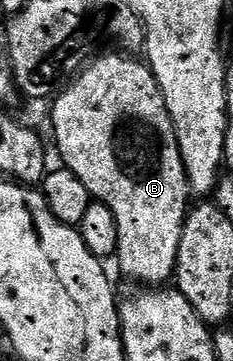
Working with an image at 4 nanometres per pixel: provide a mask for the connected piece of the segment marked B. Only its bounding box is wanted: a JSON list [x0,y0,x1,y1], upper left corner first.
[52,50,191,286]

